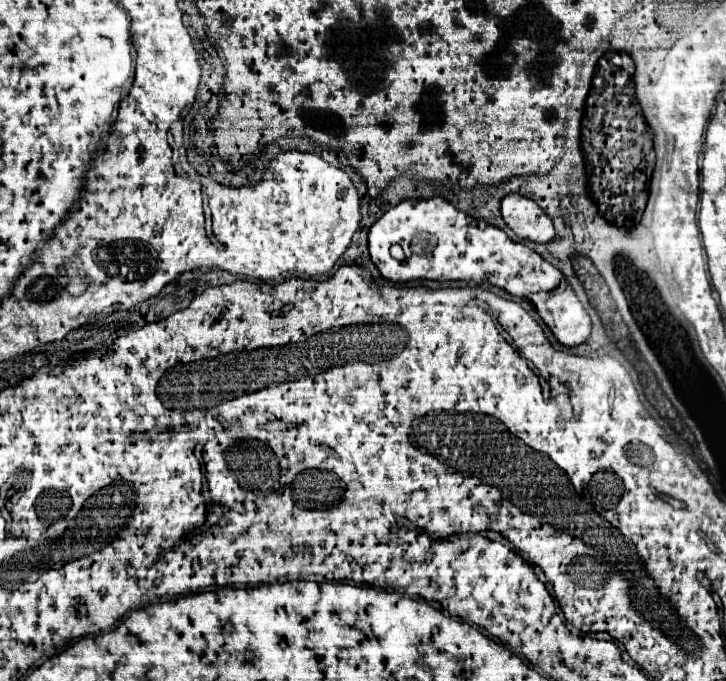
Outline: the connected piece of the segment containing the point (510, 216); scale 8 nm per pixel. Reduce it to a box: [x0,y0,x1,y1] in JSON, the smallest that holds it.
[502,194,554,244]

